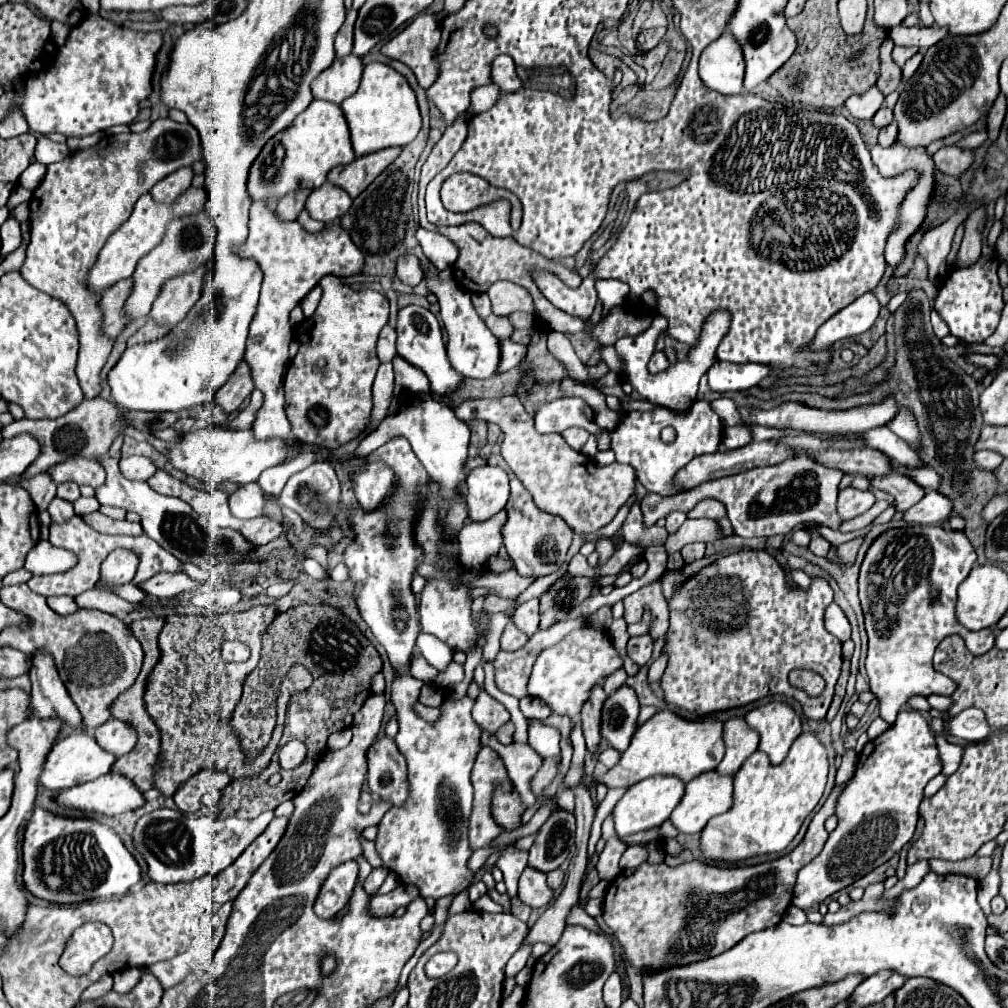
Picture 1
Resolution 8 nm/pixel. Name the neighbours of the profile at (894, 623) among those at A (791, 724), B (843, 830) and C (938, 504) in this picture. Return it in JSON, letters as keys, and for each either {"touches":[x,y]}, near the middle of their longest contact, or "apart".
{"A":"apart","B":{"touches":[896,718]},"C":{"touches":[926,524]}}

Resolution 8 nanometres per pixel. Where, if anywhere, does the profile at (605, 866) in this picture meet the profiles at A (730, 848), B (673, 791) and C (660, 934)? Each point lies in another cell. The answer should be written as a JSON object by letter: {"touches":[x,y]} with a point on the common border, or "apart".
{"A":"apart","B":{"touches":[614,826]},"C":{"touches":[617,875]}}

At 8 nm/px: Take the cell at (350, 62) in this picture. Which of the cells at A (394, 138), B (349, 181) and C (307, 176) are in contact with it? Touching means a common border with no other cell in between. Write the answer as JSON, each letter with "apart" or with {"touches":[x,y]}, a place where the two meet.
{"A":{"touches":[358,86]},"B":"apart","C":{"touches":[327,100]}}

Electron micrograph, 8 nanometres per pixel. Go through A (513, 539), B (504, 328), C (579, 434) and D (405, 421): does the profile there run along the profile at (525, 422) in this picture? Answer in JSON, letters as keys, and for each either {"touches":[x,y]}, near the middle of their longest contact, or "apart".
{"A":{"touches":[543,509]},"B":"apart","C":{"touches":[568,444]},"D":{"touches":[458,417]}}

